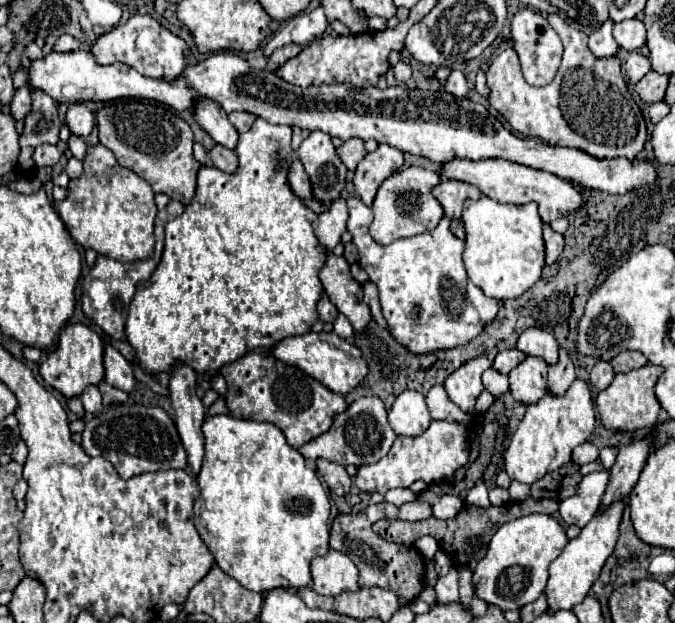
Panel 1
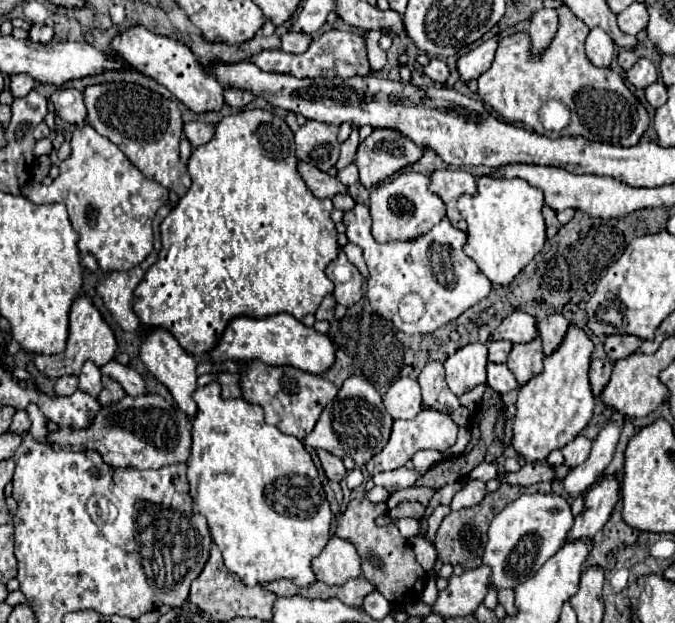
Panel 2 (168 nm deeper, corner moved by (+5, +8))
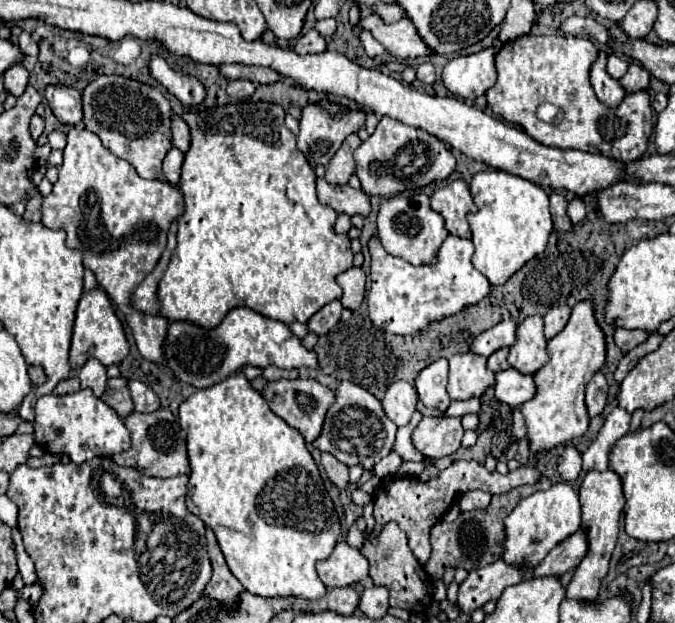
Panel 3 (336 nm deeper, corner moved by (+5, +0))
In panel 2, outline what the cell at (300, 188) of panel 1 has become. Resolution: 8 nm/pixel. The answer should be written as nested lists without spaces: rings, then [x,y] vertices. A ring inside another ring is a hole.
[[[299,163],[299,173],[303,177],[303,181],[307,183],[307,187],[311,189],[311,193],[319,199],[325,199],[325,197],[333,197],[335,193],[345,193],[347,187],[341,185],[339,179],[331,177],[329,173],[323,173],[319,171],[317,167],[309,165],[309,163]]]

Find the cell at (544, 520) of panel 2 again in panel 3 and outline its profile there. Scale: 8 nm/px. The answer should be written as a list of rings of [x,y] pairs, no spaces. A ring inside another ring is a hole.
[[[561,481],[551,485],[547,491],[537,491],[517,503],[517,507],[505,519],[505,551],[503,561],[511,565],[529,565],[535,567],[557,543],[579,531],[581,527],[581,503],[577,491]]]

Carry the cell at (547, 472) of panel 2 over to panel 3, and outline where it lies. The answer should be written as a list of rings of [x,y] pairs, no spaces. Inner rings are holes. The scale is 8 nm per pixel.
[[[455,461],[455,463],[451,463],[451,467],[443,469],[435,479],[429,479],[429,481],[421,481],[417,477],[401,477],[401,475],[383,479],[373,495],[375,527],[371,529],[371,535],[375,535],[375,531],[381,531],[383,525],[387,525],[389,521],[395,521],[407,533],[409,547],[411,547],[415,559],[421,565],[425,565],[425,561],[429,559],[429,553],[431,553],[429,531],[449,511],[449,507],[459,499],[459,495],[463,495],[471,489],[481,489],[491,495],[499,495],[499,493],[507,493],[519,485],[533,485],[535,481],[539,481],[539,477],[541,477],[541,473],[531,465],[523,465],[517,471],[509,471],[505,475],[501,475],[499,471],[493,471],[493,473],[487,471],[485,465],[475,463],[475,461]]]

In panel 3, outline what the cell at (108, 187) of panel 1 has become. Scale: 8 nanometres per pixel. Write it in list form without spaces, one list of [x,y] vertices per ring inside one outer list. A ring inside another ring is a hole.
[[[83,123],[67,131],[59,179],[43,199],[43,225],[67,233],[67,247],[83,253],[83,265],[95,273],[97,283],[125,315],[141,355],[157,365],[165,363],[163,339],[167,319],[135,311],[131,307],[131,291],[155,269],[167,247],[169,227],[181,217],[183,209],[185,201],[177,187],[159,179],[139,177],[131,163],[105,149],[99,137],[87,131]]]

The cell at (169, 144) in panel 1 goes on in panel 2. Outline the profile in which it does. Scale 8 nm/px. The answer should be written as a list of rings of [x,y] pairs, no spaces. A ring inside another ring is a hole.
[[[133,83],[93,85],[85,89],[87,123],[111,143],[115,143],[129,161],[149,179],[183,197],[191,187],[187,165],[179,159],[179,139],[183,135],[183,119],[175,101]]]

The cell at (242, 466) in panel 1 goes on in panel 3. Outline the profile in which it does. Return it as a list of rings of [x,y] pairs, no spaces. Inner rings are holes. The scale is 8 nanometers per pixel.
[[[243,371],[231,375],[229,379],[207,387],[207,389],[199,389],[195,391],[191,397],[187,397],[181,405],[179,405],[179,425],[187,431],[187,449],[189,449],[189,463],[191,463],[191,475],[189,475],[189,497],[187,497],[187,507],[193,515],[197,515],[205,525],[209,525],[219,541],[219,547],[225,555],[225,561],[231,569],[231,573],[239,579],[239,583],[253,595],[261,595],[261,597],[301,597],[301,599],[321,599],[327,593],[327,587],[323,585],[323,581],[319,579],[317,571],[315,571],[315,563],[321,559],[327,559],[333,551],[333,547],[337,545],[337,539],[341,535],[341,523],[339,517],[333,509],[333,501],[325,491],[323,479],[319,475],[319,469],[311,457],[311,453],[305,447],[305,439],[303,435],[289,427],[281,417],[277,417],[267,401],[263,399],[263,395],[259,391],[255,391],[251,387],[251,379],[245,377]]]

